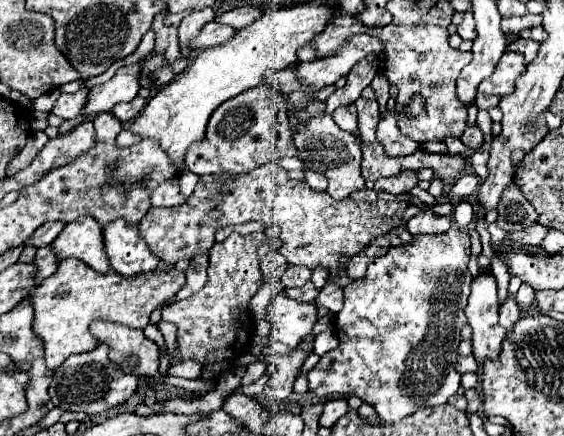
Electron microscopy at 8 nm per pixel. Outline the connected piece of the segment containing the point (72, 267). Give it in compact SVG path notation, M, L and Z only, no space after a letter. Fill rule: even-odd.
M67 258L59 262L55 274L39 284L29 294L29 302L35 310L33 332L43 340L45 364L53 372L59 368L71 354L91 352L99 342L87 332L93 320L109 320L123 324L127 328L145 328L151 312L165 300L173 298L185 286L185 274L171 268L163 272L151 272L147 276L123 278L109 272L107 276L87 268L81 260Z

